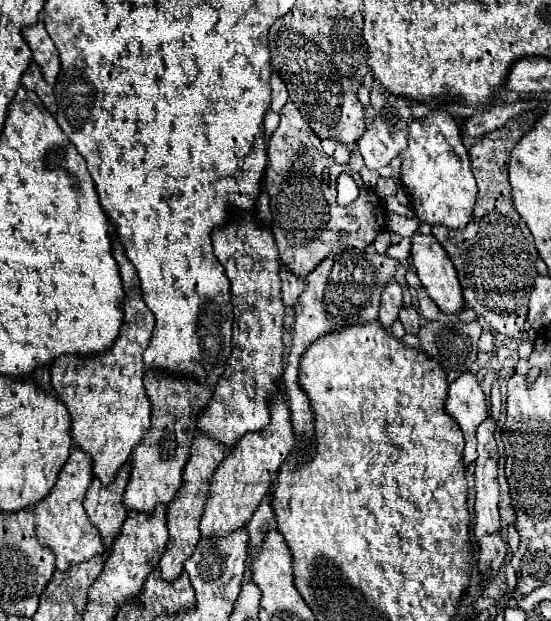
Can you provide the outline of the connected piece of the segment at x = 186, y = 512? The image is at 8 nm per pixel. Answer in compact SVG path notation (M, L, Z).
M197 435L193 439L191 445L191 457L185 465L183 471L183 485L179 487L177 495L167 503L167 529L169 529L169 541L167 541L167 549L159 561L161 567L161 575L167 581L175 581L175 577L179 577L179 573L183 571L183 561L193 553L193 549L197 547L197 541L201 537L199 533L199 521L203 515L203 507L209 495L209 477L211 473L217 469L217 465L221 463L221 459L225 457L225 445L205 437L205 435Z

